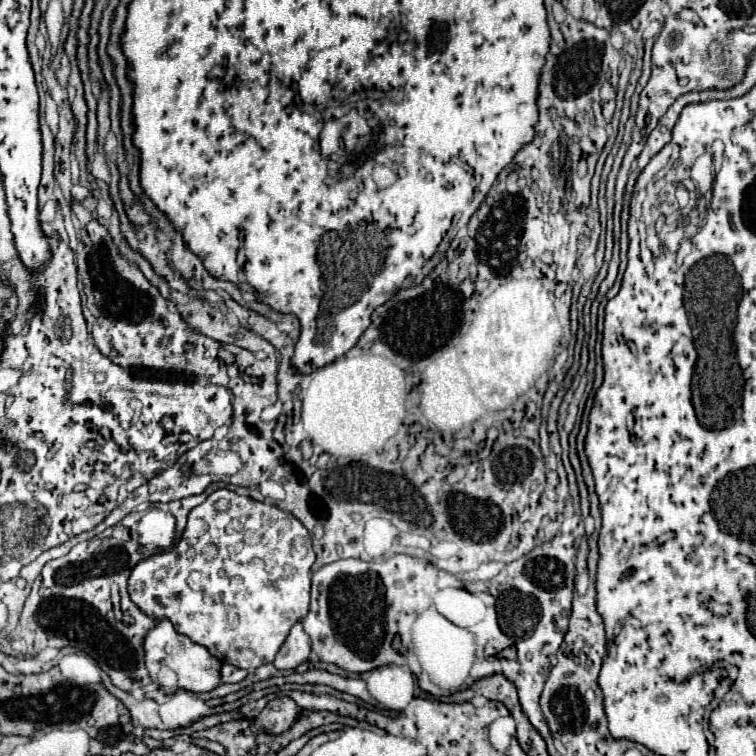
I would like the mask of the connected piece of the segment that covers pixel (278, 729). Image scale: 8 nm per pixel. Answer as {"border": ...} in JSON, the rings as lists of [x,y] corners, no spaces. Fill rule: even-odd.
{"border":[[[277,697],[267,703],[267,707],[259,713],[257,721],[267,733],[281,735],[295,723],[297,715],[299,707],[291,697]]]}

